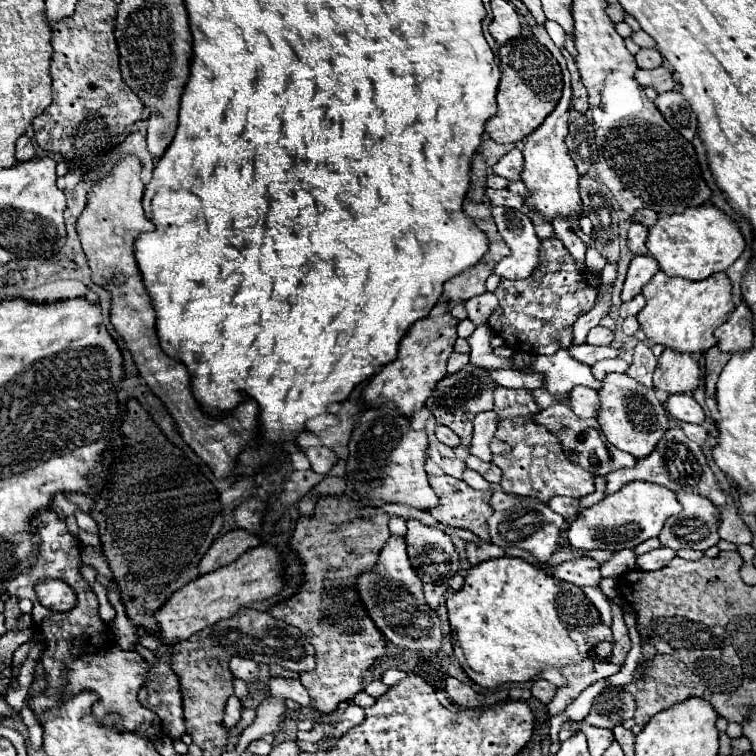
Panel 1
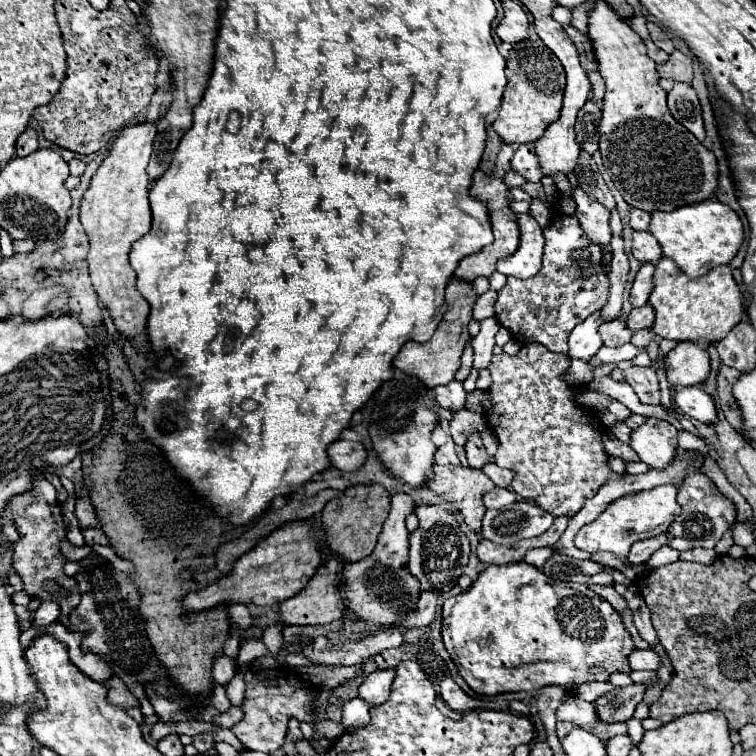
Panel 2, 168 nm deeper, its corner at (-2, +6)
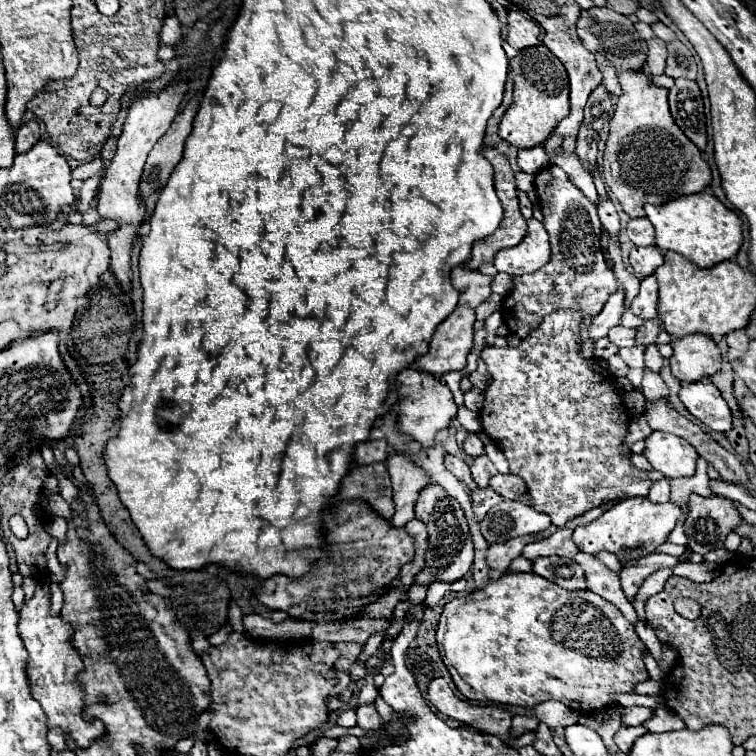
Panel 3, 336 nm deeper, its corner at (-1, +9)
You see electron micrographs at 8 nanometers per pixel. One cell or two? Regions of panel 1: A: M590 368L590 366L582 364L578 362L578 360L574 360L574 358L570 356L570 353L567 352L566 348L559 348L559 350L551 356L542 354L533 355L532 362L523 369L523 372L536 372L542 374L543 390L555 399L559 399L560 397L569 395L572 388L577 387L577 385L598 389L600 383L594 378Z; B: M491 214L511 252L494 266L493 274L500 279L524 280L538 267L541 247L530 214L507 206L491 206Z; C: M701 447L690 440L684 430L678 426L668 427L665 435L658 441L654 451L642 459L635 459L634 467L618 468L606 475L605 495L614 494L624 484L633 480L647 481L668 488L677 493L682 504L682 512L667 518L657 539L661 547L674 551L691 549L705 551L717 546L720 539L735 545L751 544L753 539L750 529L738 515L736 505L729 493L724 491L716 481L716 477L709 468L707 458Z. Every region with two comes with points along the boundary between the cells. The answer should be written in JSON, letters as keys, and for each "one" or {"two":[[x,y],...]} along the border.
{"A":"one","B":"one","C":{"two":[[677,493],[680,490],[698,493],[713,503],[719,512],[717,532],[721,538]]}}

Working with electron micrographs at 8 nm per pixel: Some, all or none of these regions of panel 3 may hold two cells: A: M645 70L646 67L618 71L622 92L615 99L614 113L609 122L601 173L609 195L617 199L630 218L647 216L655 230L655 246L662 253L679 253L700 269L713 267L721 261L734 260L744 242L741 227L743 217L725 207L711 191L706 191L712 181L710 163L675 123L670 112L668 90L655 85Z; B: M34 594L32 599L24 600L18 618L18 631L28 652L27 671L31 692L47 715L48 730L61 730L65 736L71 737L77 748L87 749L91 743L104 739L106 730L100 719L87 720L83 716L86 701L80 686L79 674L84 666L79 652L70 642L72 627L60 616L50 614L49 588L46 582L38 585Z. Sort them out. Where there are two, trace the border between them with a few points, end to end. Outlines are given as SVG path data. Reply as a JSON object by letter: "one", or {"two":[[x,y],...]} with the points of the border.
{"A":{"two":[[706,191],[685,194],[670,201],[648,203],[643,208],[646,215]]},"B":"one"}

